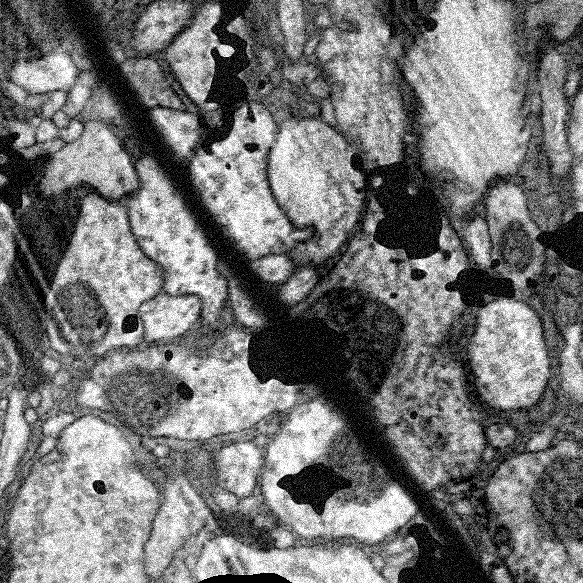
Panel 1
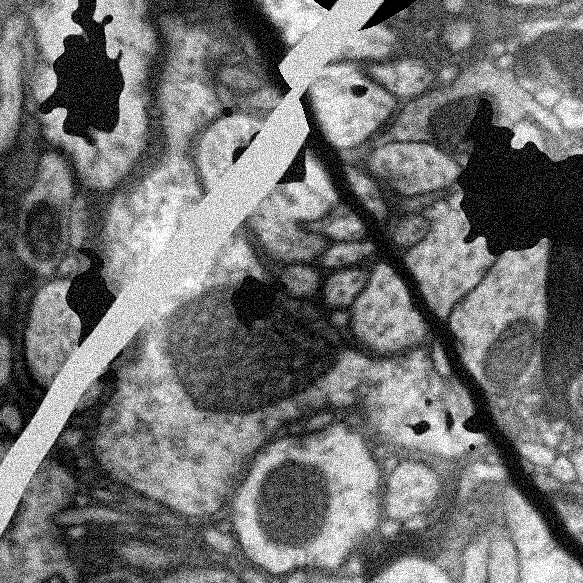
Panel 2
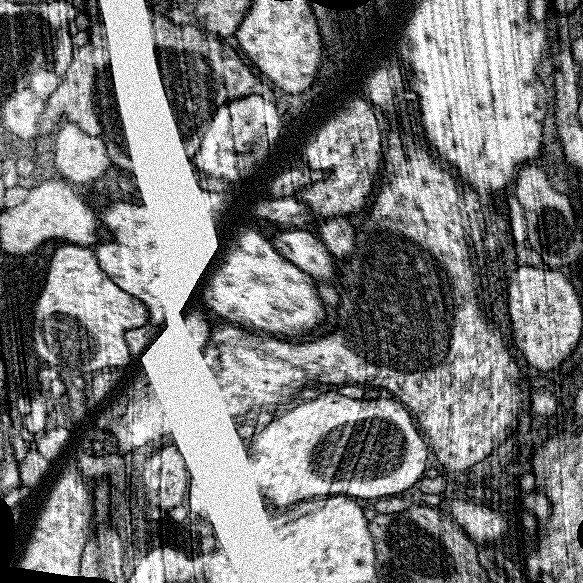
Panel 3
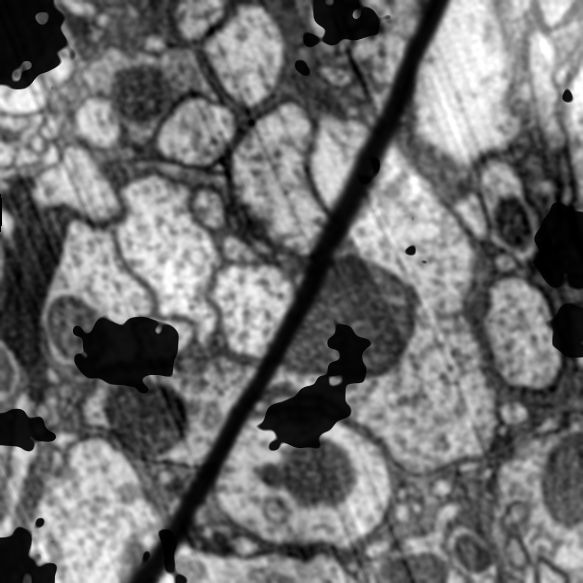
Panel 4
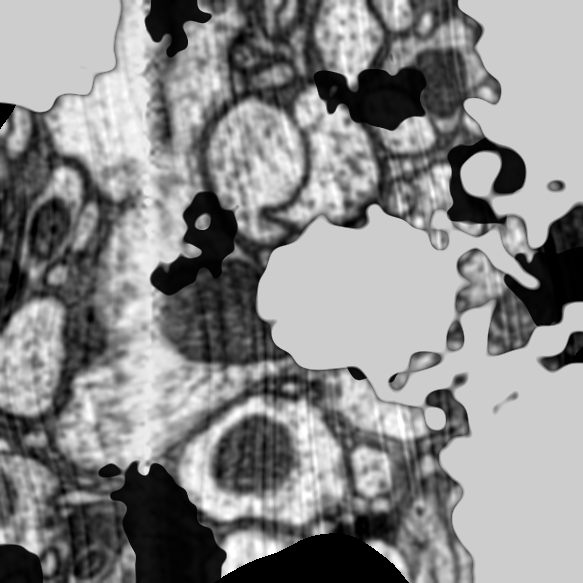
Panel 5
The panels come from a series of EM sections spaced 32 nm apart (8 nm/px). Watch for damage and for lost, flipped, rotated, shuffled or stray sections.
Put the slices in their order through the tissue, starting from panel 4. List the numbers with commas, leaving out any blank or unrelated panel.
4, 1, 5, 2, 3

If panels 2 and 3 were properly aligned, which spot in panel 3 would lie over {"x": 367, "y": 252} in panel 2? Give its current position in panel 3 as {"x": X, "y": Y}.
{"x": 266, "y": 214}

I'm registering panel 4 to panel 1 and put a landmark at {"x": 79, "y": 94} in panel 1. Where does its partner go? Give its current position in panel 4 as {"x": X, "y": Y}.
{"x": 55, "y": 118}

